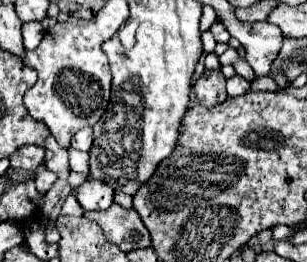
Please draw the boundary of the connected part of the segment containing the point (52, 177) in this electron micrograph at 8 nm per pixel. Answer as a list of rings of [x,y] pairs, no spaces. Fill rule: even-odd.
[[[43,162],[35,172],[37,172],[35,184],[37,184],[37,190],[39,190],[39,192],[47,192],[47,190],[57,182],[57,174],[51,172],[51,170],[45,166],[45,162]]]

